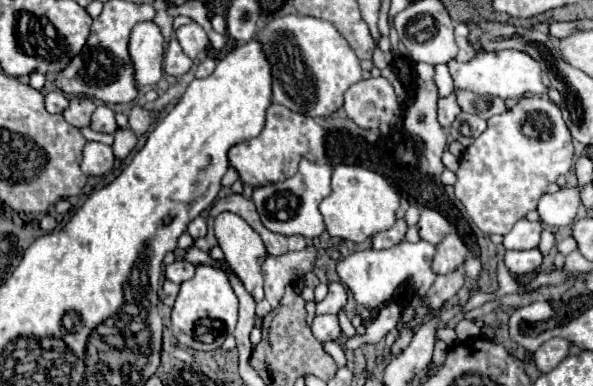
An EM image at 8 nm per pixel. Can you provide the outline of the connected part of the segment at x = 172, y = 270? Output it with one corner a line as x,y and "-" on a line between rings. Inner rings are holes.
178,260
178,262
172,262
166,266
166,278
174,284
182,284
186,280
190,280
194,276
194,266
184,262
184,260

